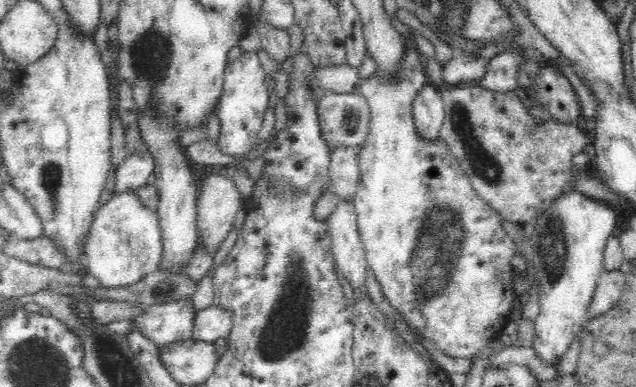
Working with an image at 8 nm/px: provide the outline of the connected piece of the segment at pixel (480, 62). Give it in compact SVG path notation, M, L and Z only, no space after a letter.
M457 55L451 58L442 69L442 80L445 88L454 86L469 85L475 82L475 79L483 77L486 72L487 60L483 57L467 55Z

